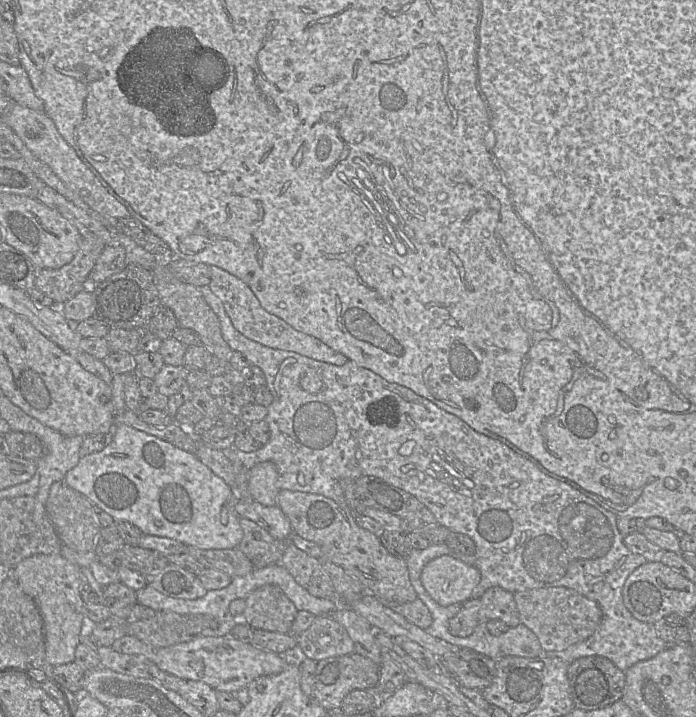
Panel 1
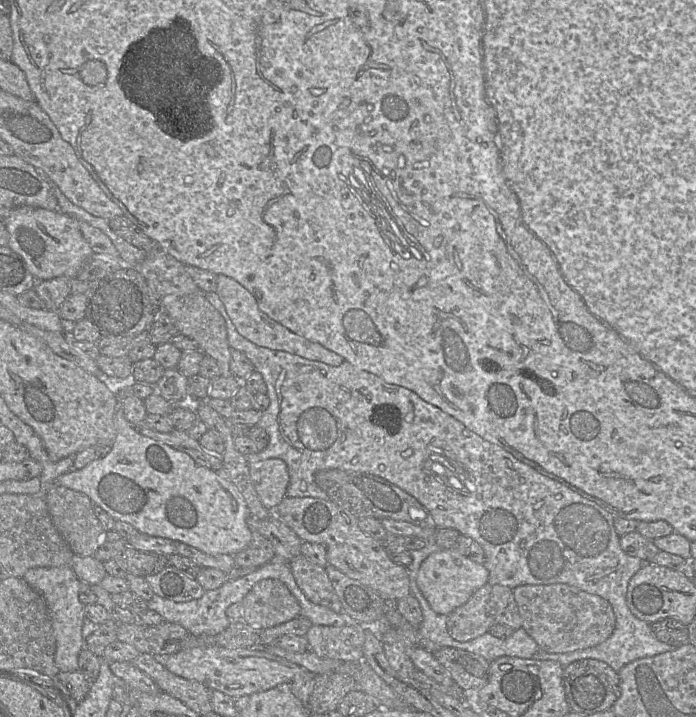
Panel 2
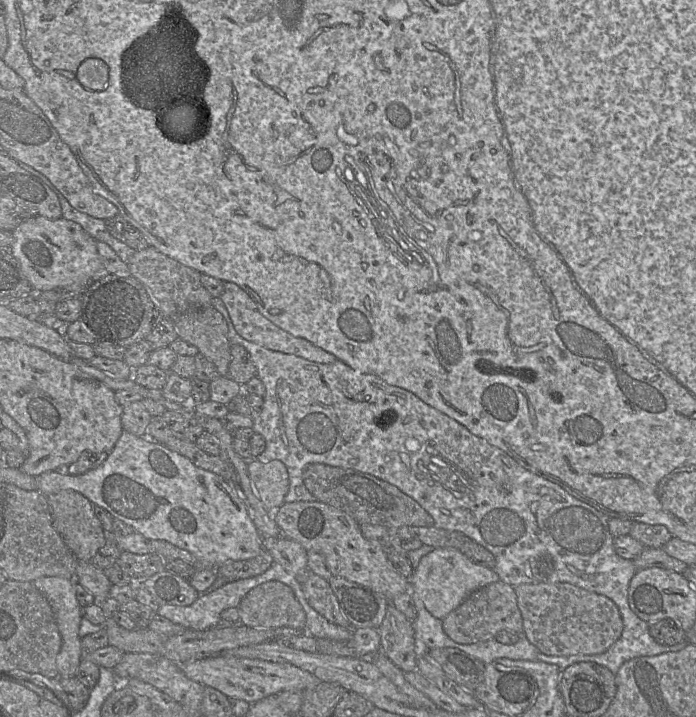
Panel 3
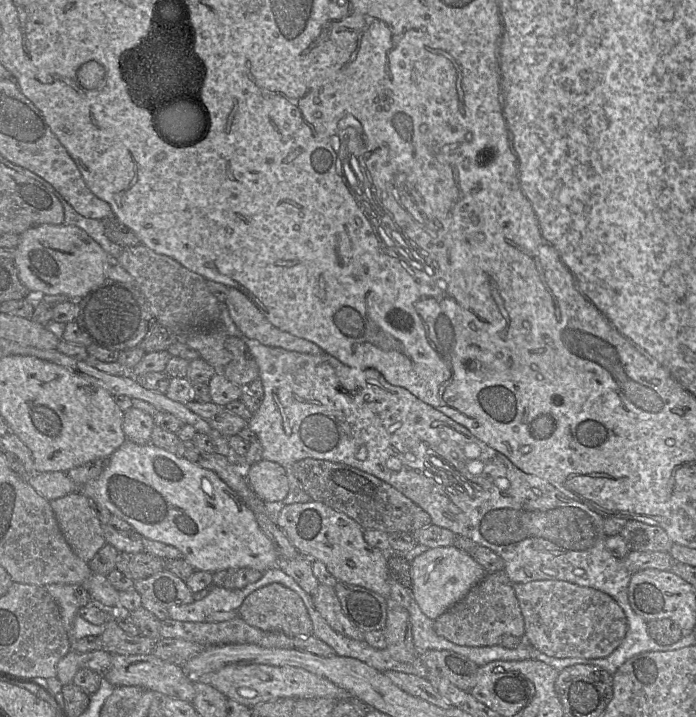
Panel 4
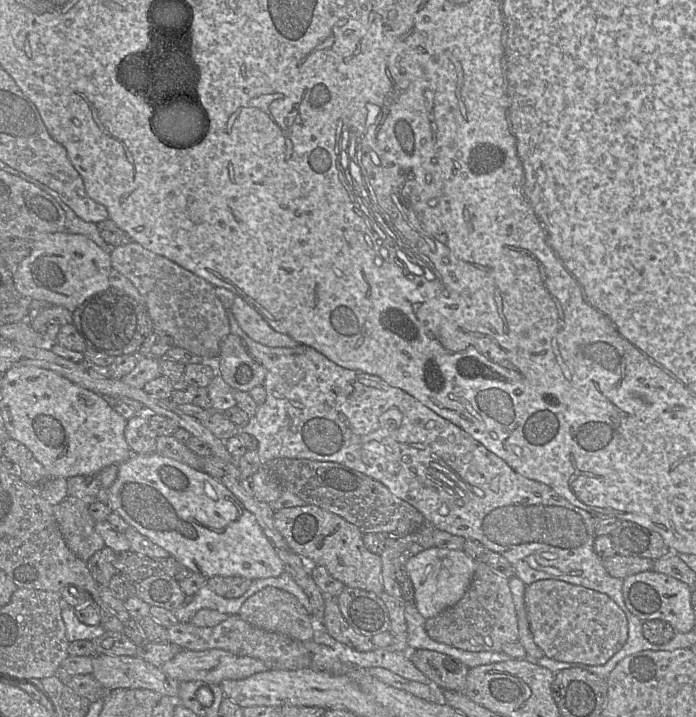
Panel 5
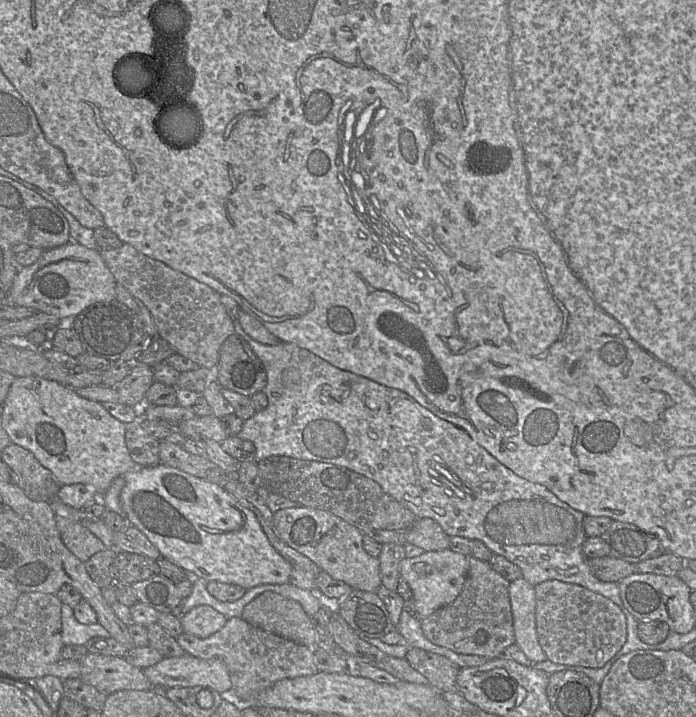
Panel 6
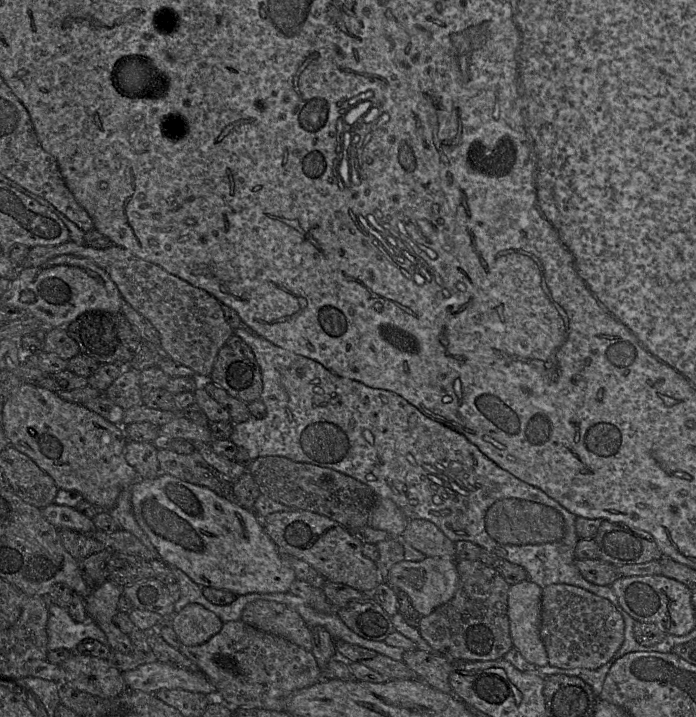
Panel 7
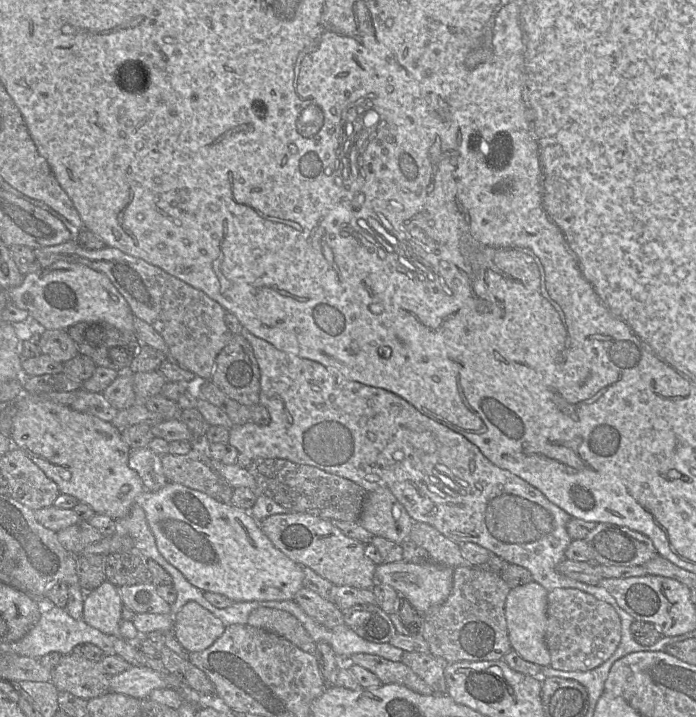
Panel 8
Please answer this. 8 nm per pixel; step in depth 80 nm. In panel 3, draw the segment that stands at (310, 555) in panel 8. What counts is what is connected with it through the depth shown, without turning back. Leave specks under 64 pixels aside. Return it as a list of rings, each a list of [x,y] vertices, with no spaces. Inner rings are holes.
[[[320,501],[285,502],[279,507],[275,522],[283,536],[300,543],[306,551],[321,554],[333,576],[368,587],[387,600],[410,592],[409,580],[395,570],[384,548],[366,539],[360,525],[343,511]]]

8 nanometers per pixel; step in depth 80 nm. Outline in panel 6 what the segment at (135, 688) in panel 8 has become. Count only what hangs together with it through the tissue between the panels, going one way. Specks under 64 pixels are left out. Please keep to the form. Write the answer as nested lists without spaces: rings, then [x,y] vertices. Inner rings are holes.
[[[189,654],[163,658],[143,672],[154,688],[206,686],[227,696],[232,683],[225,662],[220,658],[200,659]]]

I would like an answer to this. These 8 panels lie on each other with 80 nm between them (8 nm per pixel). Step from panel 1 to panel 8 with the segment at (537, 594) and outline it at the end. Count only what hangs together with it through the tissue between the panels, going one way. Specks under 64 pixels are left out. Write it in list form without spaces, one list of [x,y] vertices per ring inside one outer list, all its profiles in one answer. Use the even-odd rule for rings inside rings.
[[[556,588],[548,592],[545,642],[553,669],[592,670],[614,654],[620,641],[621,620],[610,604],[575,588]]]

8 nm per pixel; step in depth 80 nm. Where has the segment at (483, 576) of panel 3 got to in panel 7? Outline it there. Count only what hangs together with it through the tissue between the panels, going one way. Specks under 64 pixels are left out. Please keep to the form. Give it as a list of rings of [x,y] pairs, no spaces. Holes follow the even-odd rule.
[[[426,557],[418,562],[403,560],[390,569],[386,583],[397,591],[405,592],[414,608],[424,617],[454,597],[459,584],[457,561],[439,557]]]

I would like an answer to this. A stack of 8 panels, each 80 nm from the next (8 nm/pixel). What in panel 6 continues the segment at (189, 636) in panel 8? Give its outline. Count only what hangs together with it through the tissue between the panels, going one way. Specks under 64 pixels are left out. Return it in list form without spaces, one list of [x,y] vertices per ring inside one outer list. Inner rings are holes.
[[[198,605],[180,617],[183,632],[207,638],[222,629],[227,618],[209,605]]]

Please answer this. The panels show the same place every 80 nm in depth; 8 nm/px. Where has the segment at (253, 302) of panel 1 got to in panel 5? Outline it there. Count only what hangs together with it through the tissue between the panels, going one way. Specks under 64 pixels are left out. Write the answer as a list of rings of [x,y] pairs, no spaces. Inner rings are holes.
[[[235,296],[230,311],[242,331],[258,343],[270,347],[303,345],[289,335],[274,330],[264,317],[240,296]]]

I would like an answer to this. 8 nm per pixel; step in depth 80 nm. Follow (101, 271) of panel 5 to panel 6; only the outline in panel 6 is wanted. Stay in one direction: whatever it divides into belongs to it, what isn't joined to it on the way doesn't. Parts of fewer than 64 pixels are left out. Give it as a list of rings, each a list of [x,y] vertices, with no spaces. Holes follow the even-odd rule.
[[[69,241],[64,245],[45,249],[35,263],[19,267],[7,295],[7,302],[31,307],[62,321],[69,321],[93,303],[116,299],[116,283],[99,249]]]

